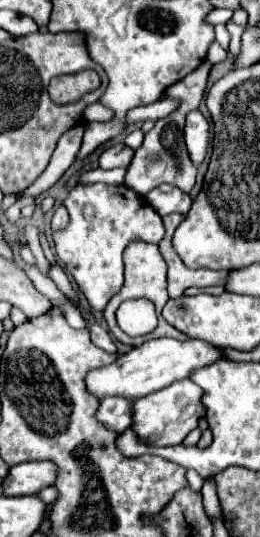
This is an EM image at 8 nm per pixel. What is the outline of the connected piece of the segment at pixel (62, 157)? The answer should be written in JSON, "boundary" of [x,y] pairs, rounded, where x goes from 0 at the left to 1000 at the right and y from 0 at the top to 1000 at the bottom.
{"boundary":[[[292,233],[292,236],[269,236],[215,266],[215,277],[192,292],[192,307],[177,311],[177,318],[154,322],[154,333],[138,333],[138,341],[123,341],[123,348],[108,348],[108,356],[77,356],[62,359],[69,371],[85,367],[146,367],[154,359],[169,359],[177,352],[192,352],[231,330],[238,322],[269,311],[269,304],[292,296],[300,281],[308,281],[308,270],[315,270],[315,248],[323,248],[323,233]]]}

